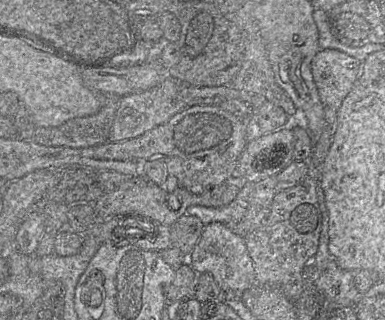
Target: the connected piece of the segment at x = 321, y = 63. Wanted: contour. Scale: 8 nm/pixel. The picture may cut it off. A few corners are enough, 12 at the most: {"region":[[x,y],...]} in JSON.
{"region":[[320,49],[312,76],[325,127],[315,138],[310,164],[319,168],[336,131],[338,110],[357,83],[361,61]]}

